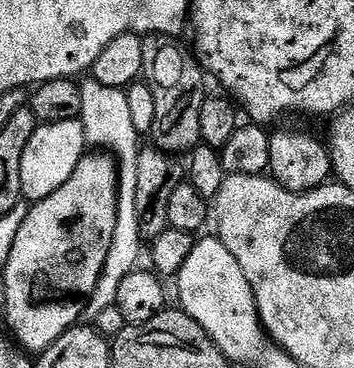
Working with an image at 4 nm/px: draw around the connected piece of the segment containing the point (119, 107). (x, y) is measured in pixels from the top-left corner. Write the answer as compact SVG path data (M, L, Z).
M88 78L81 83L81 114L79 119L84 126L87 143L98 146L100 150L108 151L118 160L118 210L116 220L116 234L113 246L109 250L109 258L106 259L105 270L92 294L94 310L101 311L111 305L116 299L116 288L119 283L131 272L137 269L137 264L142 254L142 240L144 234L140 230L139 214L141 209L136 206L136 186L139 185L140 133L134 128L130 107L128 107L128 95L116 87L104 86L96 79Z

